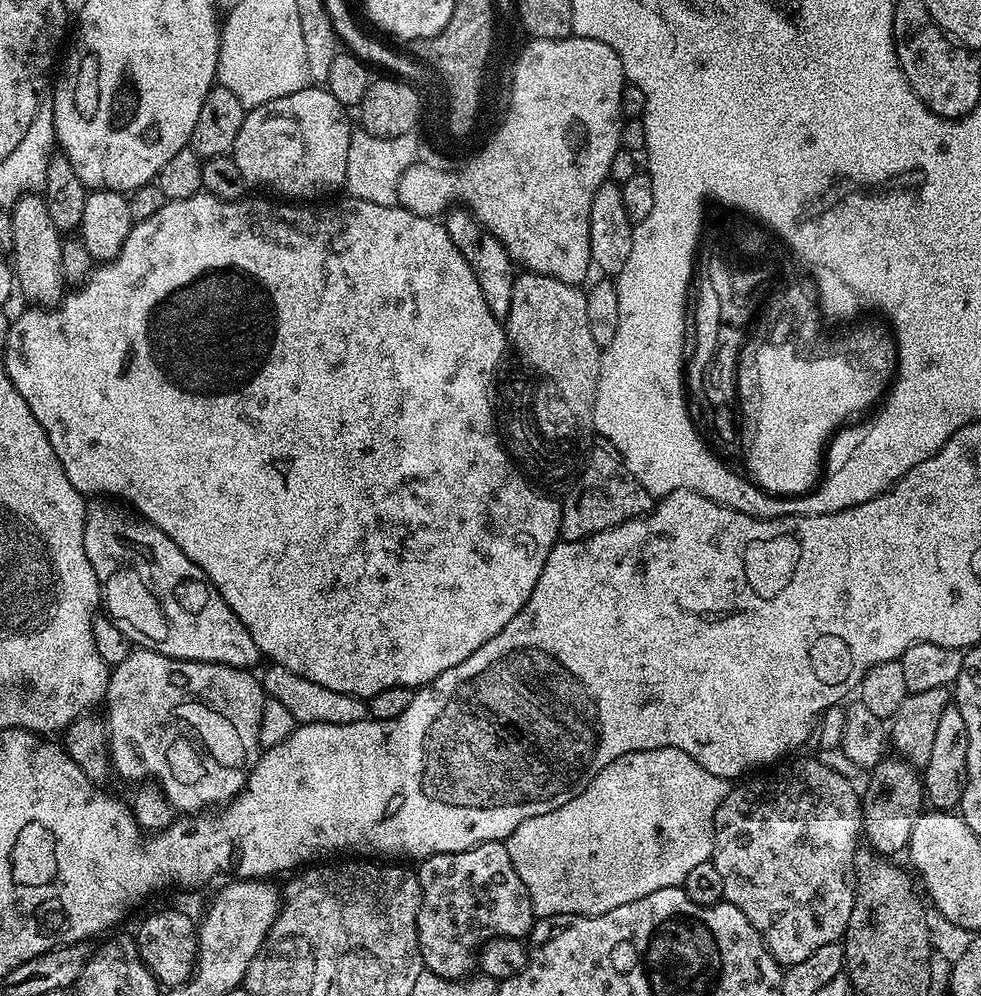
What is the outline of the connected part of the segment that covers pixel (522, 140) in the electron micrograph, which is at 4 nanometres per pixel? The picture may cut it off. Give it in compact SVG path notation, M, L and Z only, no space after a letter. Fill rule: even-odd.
M573 34L556 44L532 44L532 48L528 48L528 52L524 52L524 57L520 59L520 72L516 72L516 91L510 118L504 123L502 135L496 136L495 144L490 145L488 152L480 155L480 160L475 160L472 163L472 168L460 170L460 176L450 176L445 171L436 170L431 162L411 164L406 170L406 174L402 174L402 182L398 182L399 207L410 210L419 216L440 218L453 206L463 206L471 212L472 217L478 223L486 230L490 230L490 234L494 234L494 238L498 238L498 242L502 242L502 246L506 246L510 258L521 269L546 274L550 278L558 278L567 284L583 285L585 283L583 280L588 276L588 268L593 267L592 255L590 254L590 202L594 202L594 190L598 190L598 186L602 186L609 179L610 162L621 147L622 113L620 103L625 83L624 67L618 54L614 54L614 50L610 50L610 46L606 46L594 38L582 38Z

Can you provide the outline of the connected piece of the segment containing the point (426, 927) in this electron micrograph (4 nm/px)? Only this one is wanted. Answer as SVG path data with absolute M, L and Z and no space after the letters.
M491 840L464 852L443 852L419 861L420 909L416 919L423 967L444 980L473 975L478 949L494 938L527 937L534 923L530 894L510 862L507 843Z

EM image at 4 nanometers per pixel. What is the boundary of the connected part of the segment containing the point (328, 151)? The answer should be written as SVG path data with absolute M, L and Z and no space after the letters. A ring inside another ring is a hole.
M309 86L298 90L294 94L286 94L286 98L274 98L274 102L266 102L257 108L249 108L245 111L244 121L242 122L242 130L238 130L238 138L234 138L234 146L230 153L232 160L238 162L238 170L242 170L242 178L245 185L256 188L265 188L268 193L276 198L283 198L288 202L316 202L321 198L328 198L331 192L341 191L344 188L344 179L346 178L346 154L350 150L350 138L354 131L354 124L348 121L349 109L338 102L338 98L334 98L334 94L330 94L327 87Z

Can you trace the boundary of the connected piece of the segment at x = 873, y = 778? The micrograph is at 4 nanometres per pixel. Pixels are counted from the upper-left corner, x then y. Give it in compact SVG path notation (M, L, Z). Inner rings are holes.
M884 758L875 769L867 773L868 789L862 792L862 836L867 847L880 853L881 856L895 857L895 852L903 853L910 842L910 833L914 831L914 822L918 822L926 804L922 776L915 767L904 758L889 760Z

